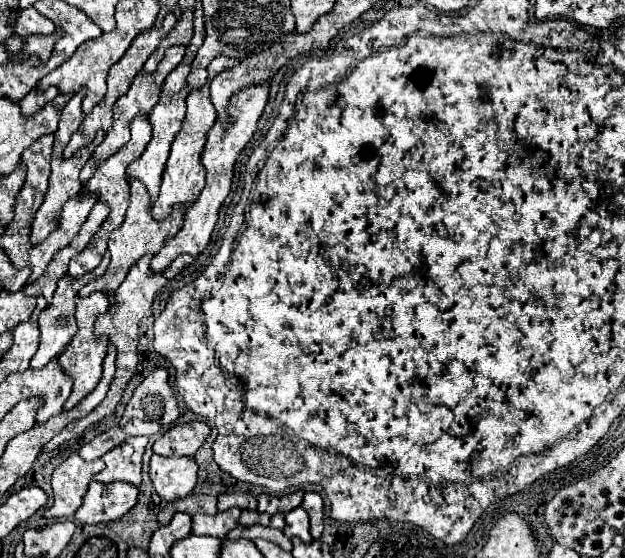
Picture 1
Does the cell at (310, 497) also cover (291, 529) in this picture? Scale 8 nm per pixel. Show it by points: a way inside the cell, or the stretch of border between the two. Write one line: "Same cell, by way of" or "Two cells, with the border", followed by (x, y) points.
Two cells, with the border (301, 505), (309, 515), (310, 533), (314, 539)

